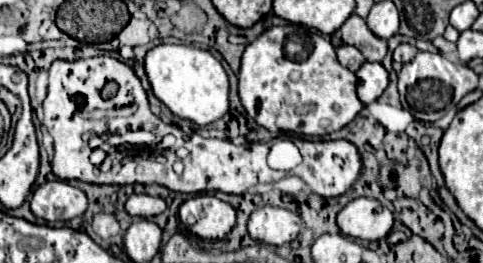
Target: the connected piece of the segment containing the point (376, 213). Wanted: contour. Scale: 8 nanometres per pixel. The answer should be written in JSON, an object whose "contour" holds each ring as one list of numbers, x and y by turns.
{"contour":[[357,197,339,211,337,225,349,237,379,241,385,239,393,227,393,213,377,199]]}

